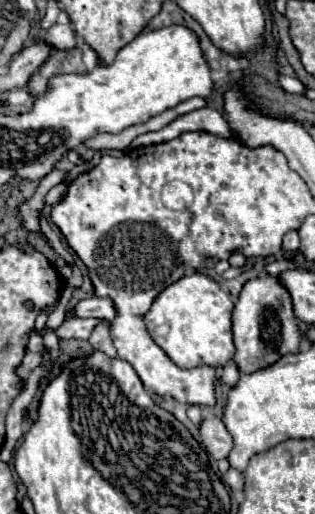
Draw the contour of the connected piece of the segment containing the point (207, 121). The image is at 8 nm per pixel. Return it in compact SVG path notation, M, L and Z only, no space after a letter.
M206 106L200 110L194 110L190 114L180 116L178 120L174 120L172 124L168 124L166 128L158 130L158 132L148 132L138 136L130 148L138 148L138 146L152 146L152 144L160 144L160 142L168 142L184 132L208 132L214 134L218 138L232 138L232 130L228 126L228 122L222 118L222 114L218 110Z

